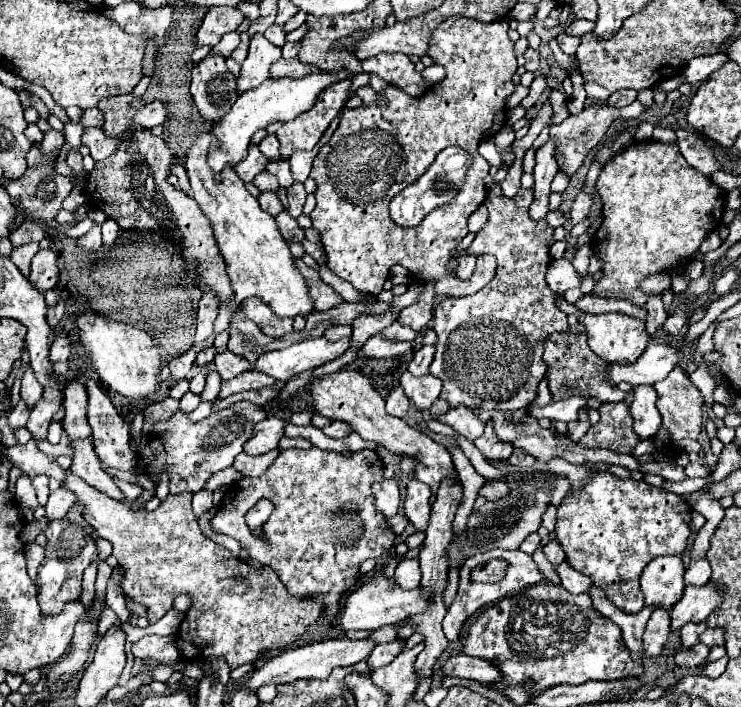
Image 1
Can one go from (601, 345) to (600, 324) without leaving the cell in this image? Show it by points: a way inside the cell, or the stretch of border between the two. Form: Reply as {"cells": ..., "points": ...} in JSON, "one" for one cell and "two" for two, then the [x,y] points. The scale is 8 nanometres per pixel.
{"cells":"one","points":[[600,335]]}

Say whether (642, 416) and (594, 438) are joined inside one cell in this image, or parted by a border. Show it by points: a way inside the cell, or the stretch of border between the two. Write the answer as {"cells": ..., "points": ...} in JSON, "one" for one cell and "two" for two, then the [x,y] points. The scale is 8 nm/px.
{"cells":"two","points":[[630,407],[630,413],[633,419],[632,427],[634,433],[639,437],[640,441]]}

